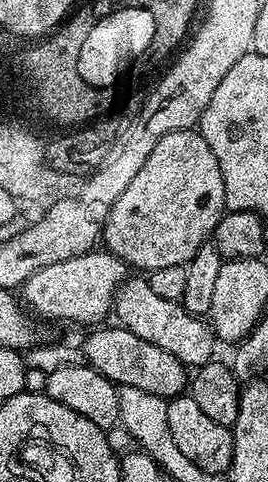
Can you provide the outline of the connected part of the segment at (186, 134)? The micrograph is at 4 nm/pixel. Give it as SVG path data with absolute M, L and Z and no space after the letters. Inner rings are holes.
M198 129L169 132L157 140L157 148L153 148L149 160L145 160L141 172L129 180L129 188L125 188L111 205L101 242L110 253L117 255L128 267L135 269L136 266L139 272L186 266L201 247L208 245L223 218L226 204L225 184L221 180L217 156L213 156L213 148L205 144Z

